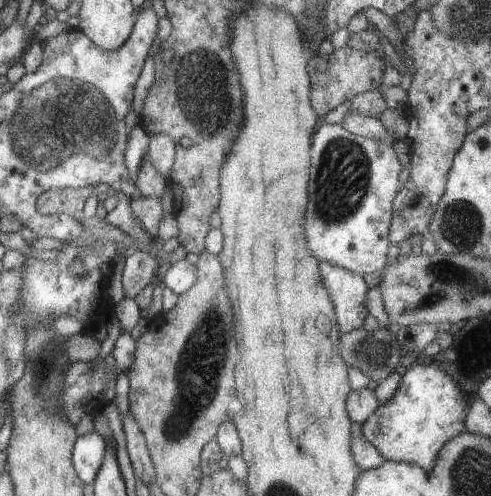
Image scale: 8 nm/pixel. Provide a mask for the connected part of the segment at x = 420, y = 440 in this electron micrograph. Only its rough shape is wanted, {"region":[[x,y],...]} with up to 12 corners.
{"region":[[431,359],[361,424],[385,461],[429,473],[465,430],[463,392]]}

